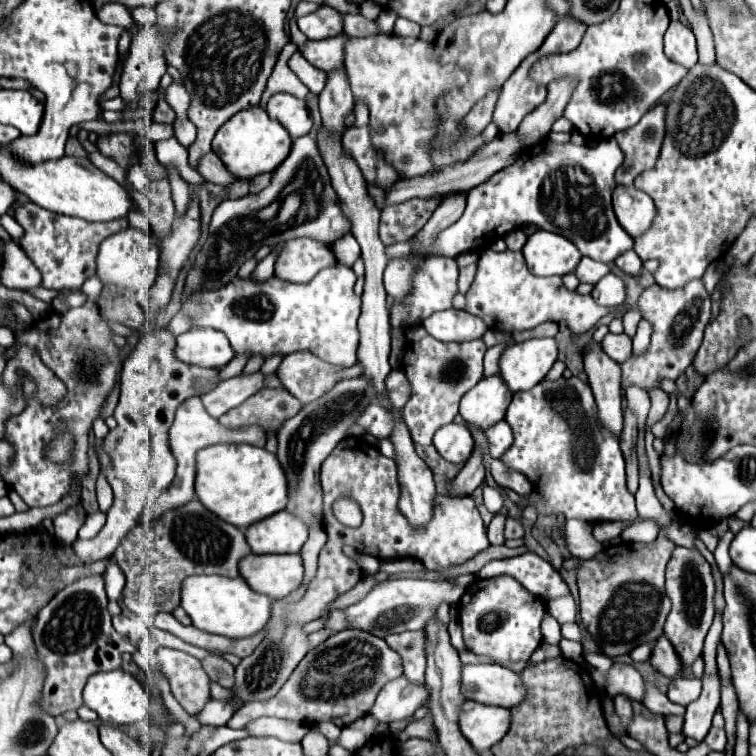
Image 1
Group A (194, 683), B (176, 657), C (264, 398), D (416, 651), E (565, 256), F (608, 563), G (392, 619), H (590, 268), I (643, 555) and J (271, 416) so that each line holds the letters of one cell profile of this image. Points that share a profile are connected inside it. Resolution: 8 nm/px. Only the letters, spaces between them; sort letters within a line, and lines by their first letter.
A B
C J
D
E
F I
G
H

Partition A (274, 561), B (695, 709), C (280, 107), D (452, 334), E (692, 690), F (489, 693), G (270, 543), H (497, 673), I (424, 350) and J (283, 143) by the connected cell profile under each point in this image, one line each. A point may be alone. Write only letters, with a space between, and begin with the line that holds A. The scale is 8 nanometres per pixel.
A
B
C
D
E
F H
G
I
J

